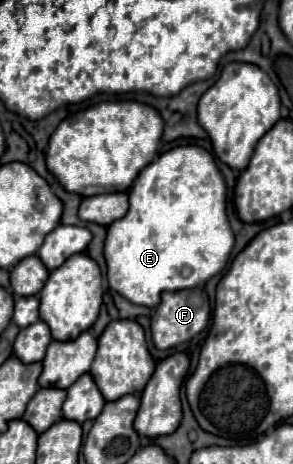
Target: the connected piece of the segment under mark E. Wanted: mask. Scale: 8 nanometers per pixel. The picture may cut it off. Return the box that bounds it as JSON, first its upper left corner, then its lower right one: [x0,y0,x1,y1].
[104,145,234,307]

